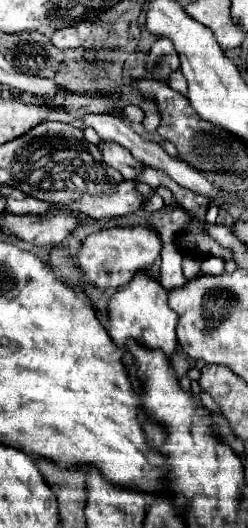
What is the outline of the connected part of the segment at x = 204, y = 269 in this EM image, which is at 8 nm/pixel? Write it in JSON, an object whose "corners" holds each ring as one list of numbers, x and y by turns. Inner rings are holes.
{"corners":[[208,257,202,261,200,271,196,275,218,275,224,271,224,261,218,257]]}

